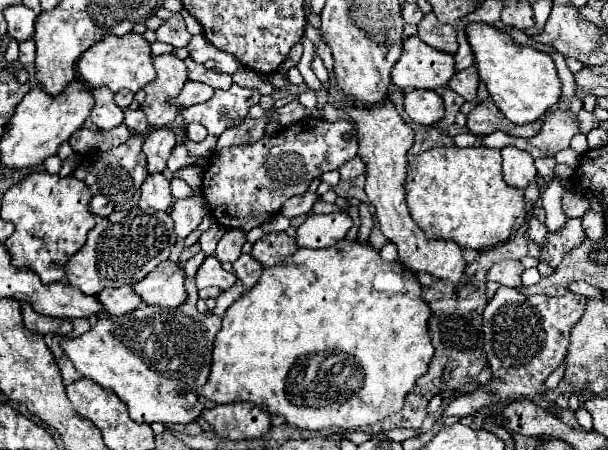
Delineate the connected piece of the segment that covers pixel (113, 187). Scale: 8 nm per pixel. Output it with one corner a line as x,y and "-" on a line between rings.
132,134
122,146
110,150
110,152
92,152
90,160
84,160
82,166
74,172
74,176
92,190
92,202
90,202
90,212
96,214
96,218
104,218
110,212
124,212
132,210
138,204
138,194
140,186
148,176
146,170
146,156
142,152
142,142
144,136

